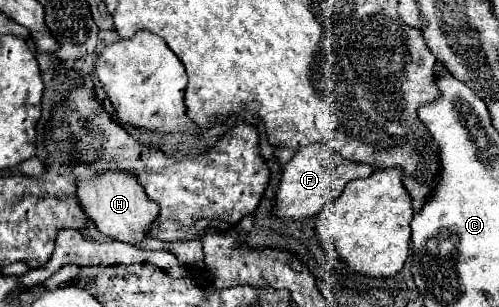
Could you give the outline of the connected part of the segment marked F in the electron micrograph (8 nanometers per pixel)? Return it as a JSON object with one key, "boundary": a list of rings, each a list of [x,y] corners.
{"boundary":[[[307,145],[299,147],[295,157],[283,167],[281,185],[277,189],[277,205],[275,215],[281,219],[299,219],[319,213],[327,203],[337,199],[345,185],[353,179],[365,179],[373,173],[373,167],[367,167],[365,163],[351,163],[349,159],[343,159],[339,153],[323,147],[323,145]]]}

